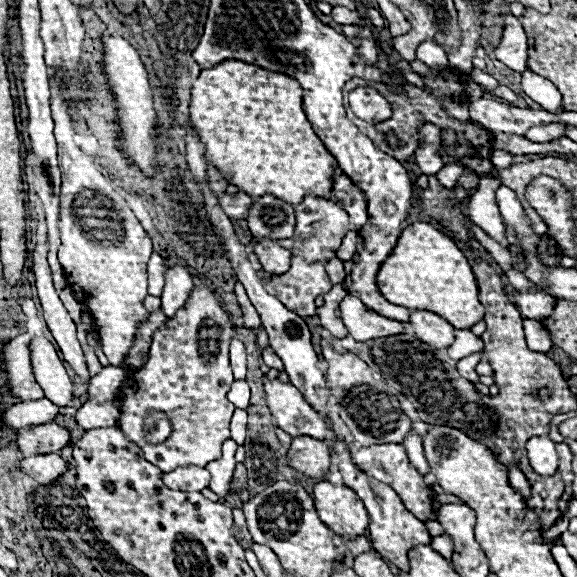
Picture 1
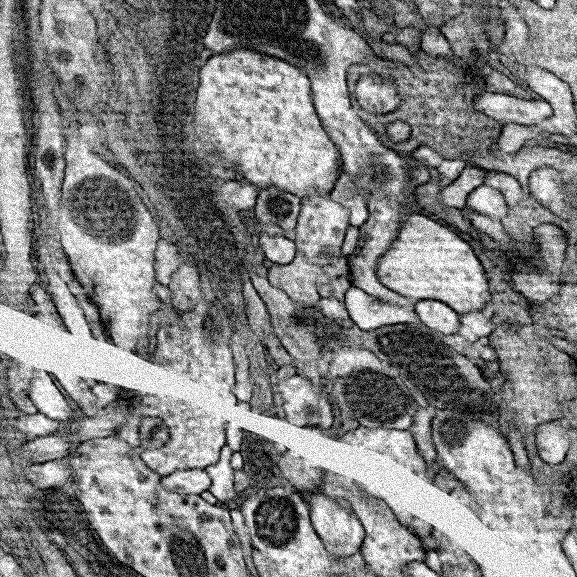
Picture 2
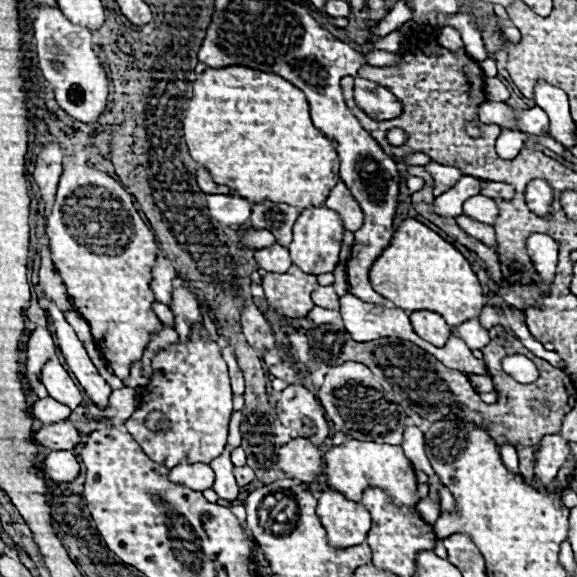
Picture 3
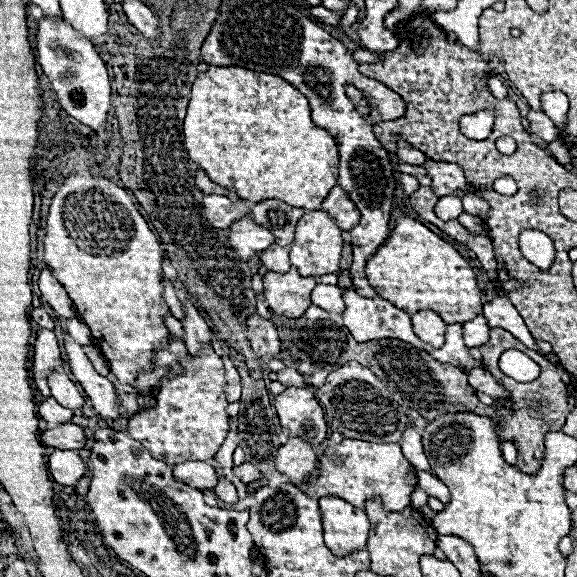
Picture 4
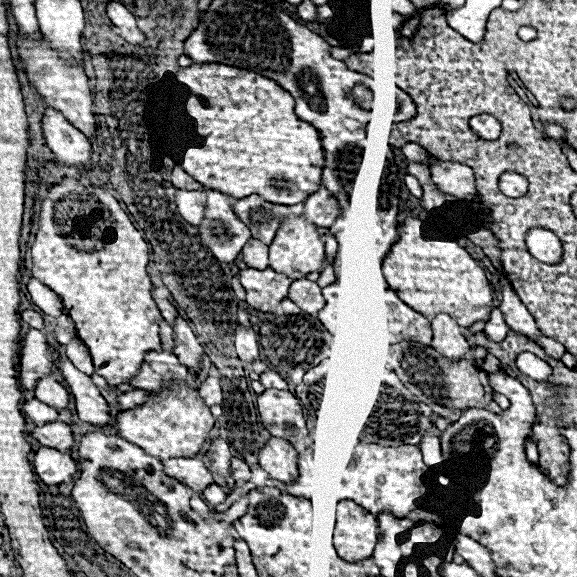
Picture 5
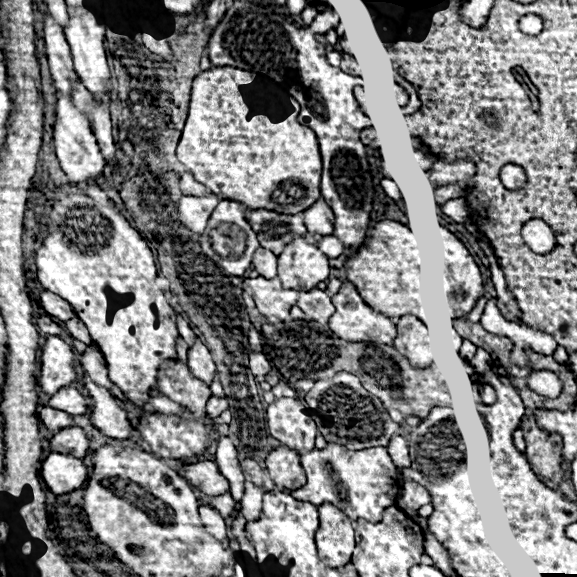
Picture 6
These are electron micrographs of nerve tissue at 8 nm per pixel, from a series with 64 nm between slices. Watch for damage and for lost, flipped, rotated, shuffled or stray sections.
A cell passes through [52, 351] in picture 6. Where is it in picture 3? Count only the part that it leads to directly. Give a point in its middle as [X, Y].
[41, 348]

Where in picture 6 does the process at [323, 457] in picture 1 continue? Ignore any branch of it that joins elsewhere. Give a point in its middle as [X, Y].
[284, 464]

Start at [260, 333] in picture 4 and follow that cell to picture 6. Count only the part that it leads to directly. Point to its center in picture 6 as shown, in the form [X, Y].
[260, 364]

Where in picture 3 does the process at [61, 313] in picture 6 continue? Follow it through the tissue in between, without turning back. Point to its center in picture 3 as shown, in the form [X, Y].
[53, 286]

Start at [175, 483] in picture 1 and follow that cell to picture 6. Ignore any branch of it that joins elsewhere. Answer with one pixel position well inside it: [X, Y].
[204, 475]

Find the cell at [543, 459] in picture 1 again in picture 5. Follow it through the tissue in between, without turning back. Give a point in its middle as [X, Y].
[536, 529]

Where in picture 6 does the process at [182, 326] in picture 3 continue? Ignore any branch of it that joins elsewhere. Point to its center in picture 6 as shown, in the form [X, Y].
[200, 362]

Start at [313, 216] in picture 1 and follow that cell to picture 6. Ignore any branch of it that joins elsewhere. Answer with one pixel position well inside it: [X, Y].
[302, 265]

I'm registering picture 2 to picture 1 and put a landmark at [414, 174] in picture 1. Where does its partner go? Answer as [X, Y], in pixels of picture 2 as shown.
[417, 168]

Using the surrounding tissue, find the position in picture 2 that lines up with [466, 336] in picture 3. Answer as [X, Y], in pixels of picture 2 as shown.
[473, 323]

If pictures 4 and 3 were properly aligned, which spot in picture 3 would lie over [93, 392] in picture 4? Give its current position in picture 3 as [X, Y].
[93, 392]

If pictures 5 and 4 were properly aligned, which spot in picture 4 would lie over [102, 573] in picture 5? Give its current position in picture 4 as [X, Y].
[119, 576]

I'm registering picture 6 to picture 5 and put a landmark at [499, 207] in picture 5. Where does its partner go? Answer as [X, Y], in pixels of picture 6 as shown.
[500, 201]

